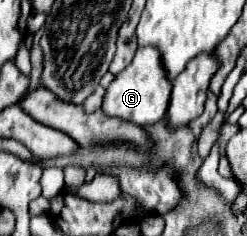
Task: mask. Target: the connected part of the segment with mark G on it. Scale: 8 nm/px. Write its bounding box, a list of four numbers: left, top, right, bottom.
[101,46,171,126]

